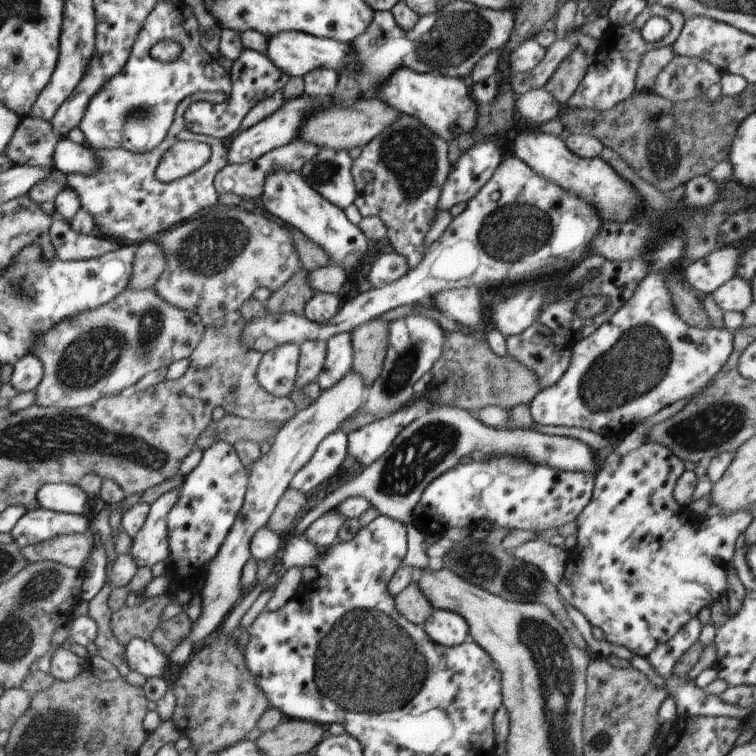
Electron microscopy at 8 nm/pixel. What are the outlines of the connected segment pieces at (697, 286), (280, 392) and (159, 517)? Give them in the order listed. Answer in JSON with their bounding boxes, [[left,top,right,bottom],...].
[[682,246,744,296],[258,344,299,398],[130,485,182,566]]

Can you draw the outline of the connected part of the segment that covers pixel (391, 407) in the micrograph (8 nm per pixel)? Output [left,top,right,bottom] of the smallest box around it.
[344,314,446,433]

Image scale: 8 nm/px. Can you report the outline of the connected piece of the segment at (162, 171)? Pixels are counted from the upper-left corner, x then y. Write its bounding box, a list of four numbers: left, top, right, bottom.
[157,141,211,182]

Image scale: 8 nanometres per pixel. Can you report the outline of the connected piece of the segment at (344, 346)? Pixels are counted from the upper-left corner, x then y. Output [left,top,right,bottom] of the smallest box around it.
[317,332,353,390]

